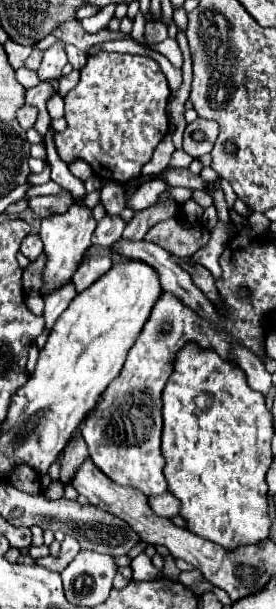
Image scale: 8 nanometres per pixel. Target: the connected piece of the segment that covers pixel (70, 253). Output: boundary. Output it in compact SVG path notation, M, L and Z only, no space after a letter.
M73 204L65 214L55 214L55 216L41 220L41 228L37 234L43 242L43 252L47 256L47 262L43 268L43 286L39 290L41 296L47 296L71 282L75 270L79 268L79 262L83 260L85 252L91 246L91 234L95 230L95 226L97 224L91 218L91 210L83 208L81 204Z

